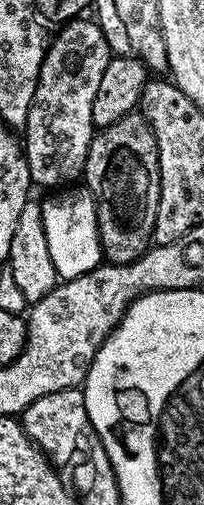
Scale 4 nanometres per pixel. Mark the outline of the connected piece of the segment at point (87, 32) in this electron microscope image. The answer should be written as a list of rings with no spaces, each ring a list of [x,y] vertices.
[[[78,17],[64,24],[58,31],[57,37],[48,44],[40,67],[40,77],[36,85],[36,93],[23,133],[23,150],[28,163],[28,175],[34,186],[57,189],[69,182],[78,180],[85,170],[86,155],[89,152],[90,141],[93,140],[95,128],[91,117],[96,90],[99,89],[100,78],[113,58],[112,51],[107,45],[106,35],[96,20]]]

